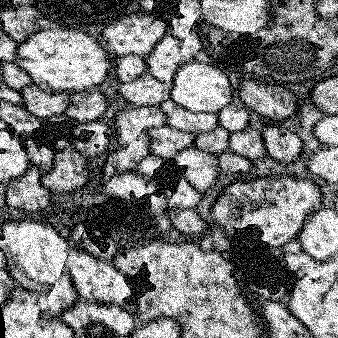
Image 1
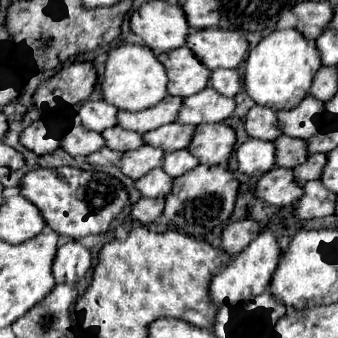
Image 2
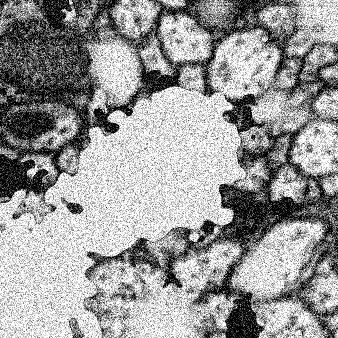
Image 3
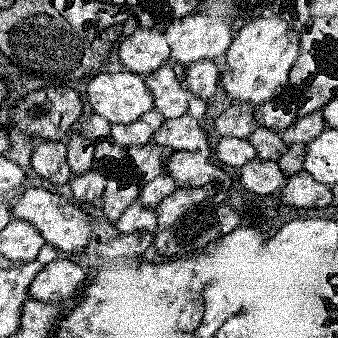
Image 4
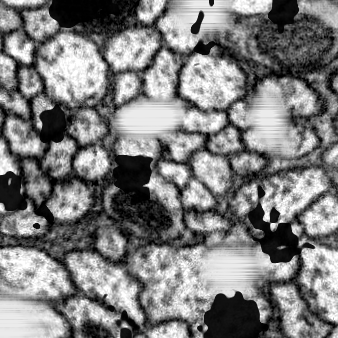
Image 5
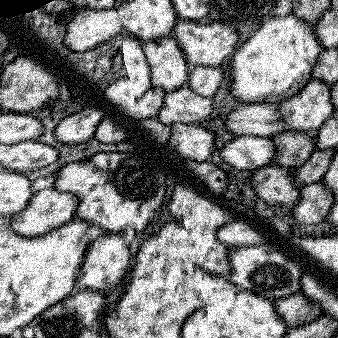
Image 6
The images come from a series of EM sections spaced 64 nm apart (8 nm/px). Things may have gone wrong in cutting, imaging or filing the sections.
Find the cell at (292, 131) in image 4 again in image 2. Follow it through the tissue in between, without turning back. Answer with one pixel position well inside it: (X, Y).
(326, 140)

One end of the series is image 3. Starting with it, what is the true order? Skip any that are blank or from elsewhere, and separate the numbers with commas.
3, 4, 5, 1, 2, 6

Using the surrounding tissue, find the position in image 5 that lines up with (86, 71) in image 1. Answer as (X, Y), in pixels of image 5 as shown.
(84, 83)

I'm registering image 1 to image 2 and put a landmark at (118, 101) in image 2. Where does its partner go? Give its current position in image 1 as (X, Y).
(210, 103)

